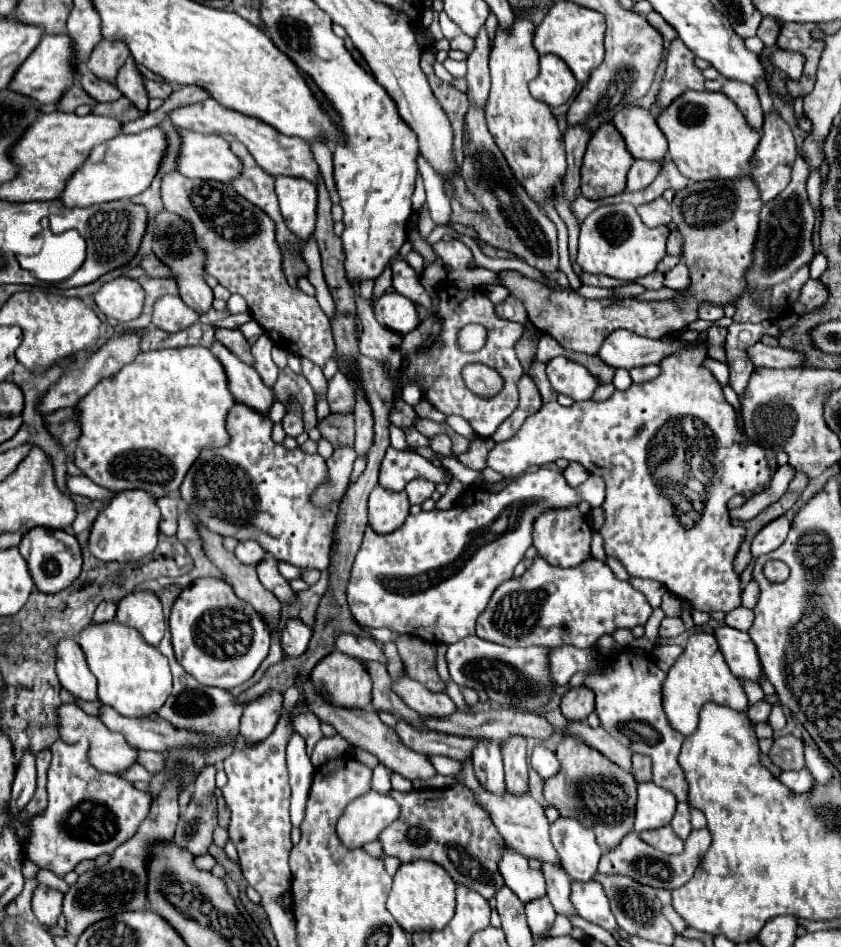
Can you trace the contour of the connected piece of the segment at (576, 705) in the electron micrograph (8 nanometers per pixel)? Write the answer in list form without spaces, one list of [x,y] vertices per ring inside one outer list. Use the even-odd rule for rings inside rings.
[[[585,685],[571,687],[561,699],[561,711],[569,721],[587,721],[593,709],[595,709],[595,693]]]

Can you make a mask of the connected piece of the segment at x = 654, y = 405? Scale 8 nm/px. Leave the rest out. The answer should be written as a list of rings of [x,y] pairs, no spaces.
[[[701,343],[697,347],[689,347],[689,349],[681,349],[669,357],[665,357],[661,361],[661,373],[659,377],[655,377],[649,383],[643,385],[631,385],[627,391],[615,391],[611,399],[603,401],[603,403],[593,403],[593,401],[581,401],[575,403],[573,407],[563,407],[557,401],[553,403],[543,403],[543,407],[533,413],[531,417],[527,417],[527,421],[523,423],[523,427],[519,429],[519,433],[515,437],[511,437],[509,441],[497,443],[489,455],[487,455],[487,465],[501,473],[505,479],[515,479],[517,475],[521,475],[523,471],[527,471],[529,467],[541,467],[547,465],[551,461],[557,461],[559,457],[565,457],[567,461],[579,461],[589,473],[593,471],[595,475],[603,477],[607,483],[607,497],[603,501],[603,511],[605,511],[605,523],[601,527],[601,535],[605,539],[605,553],[621,559],[621,563],[625,565],[625,569],[629,571],[629,575],[633,577],[643,577],[643,579],[653,579],[663,583],[663,587],[667,587],[669,591],[673,591],[677,597],[689,601],[695,605],[697,611],[723,611],[729,613],[731,609],[741,605],[741,589],[739,589],[739,575],[733,573],[733,557],[745,537],[745,529],[743,527],[733,527],[731,525],[731,517],[729,517],[729,499],[733,497],[733,493],[729,493],[729,485],[725,485],[721,481],[721,477],[717,477],[717,453],[721,453],[721,449],[729,449],[729,445],[733,445],[733,441],[741,441],[743,433],[739,433],[737,423],[735,423],[735,411],[733,407],[723,399],[723,391],[721,385],[717,383],[717,379],[711,375],[709,369],[703,367],[703,361],[707,359],[707,351],[705,347],[701,347]]]

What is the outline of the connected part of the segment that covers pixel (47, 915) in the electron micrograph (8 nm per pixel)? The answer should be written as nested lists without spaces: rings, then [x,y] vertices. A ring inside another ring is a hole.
[[[37,885],[33,891],[33,913],[41,925],[57,925],[57,917],[61,915],[63,893],[51,889],[47,885]]]

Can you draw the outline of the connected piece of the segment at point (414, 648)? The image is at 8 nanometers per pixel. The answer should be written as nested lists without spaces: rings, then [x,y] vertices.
[[[399,635],[395,639],[399,657],[405,665],[405,673],[419,683],[423,683],[429,691],[443,691],[445,685],[435,669],[435,651],[437,647],[433,643],[421,641],[419,637]]]

